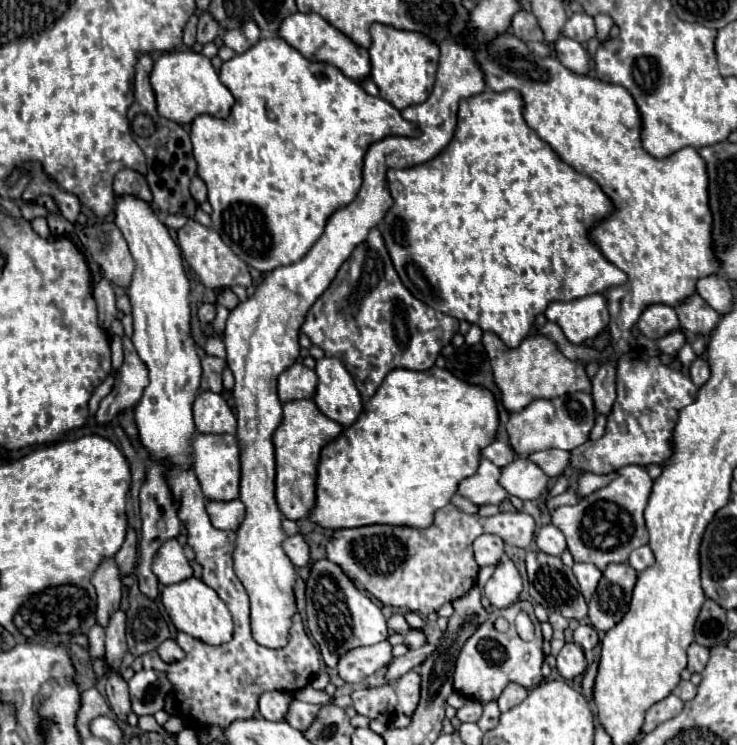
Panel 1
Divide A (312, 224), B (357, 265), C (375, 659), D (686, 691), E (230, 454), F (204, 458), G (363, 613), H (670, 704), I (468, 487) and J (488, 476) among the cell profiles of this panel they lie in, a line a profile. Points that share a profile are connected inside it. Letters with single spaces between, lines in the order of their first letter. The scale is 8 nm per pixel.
A
B
C
D
E F
G
H
I J

